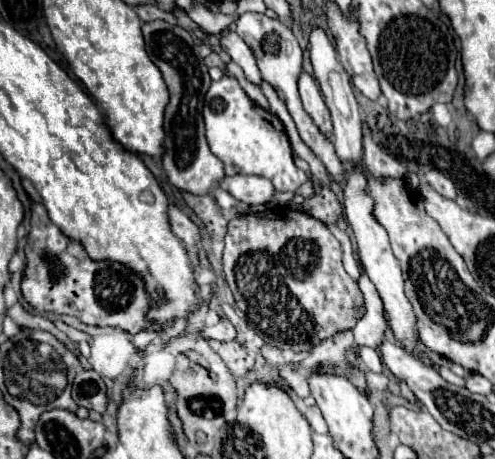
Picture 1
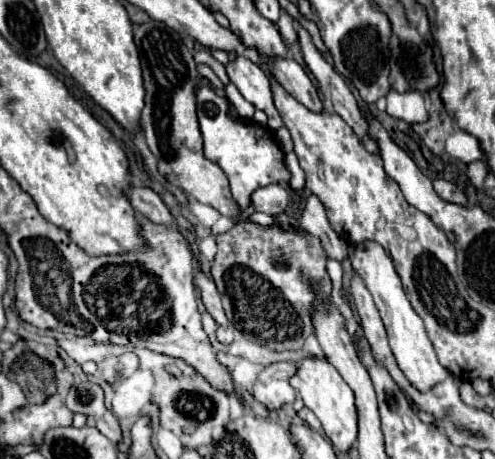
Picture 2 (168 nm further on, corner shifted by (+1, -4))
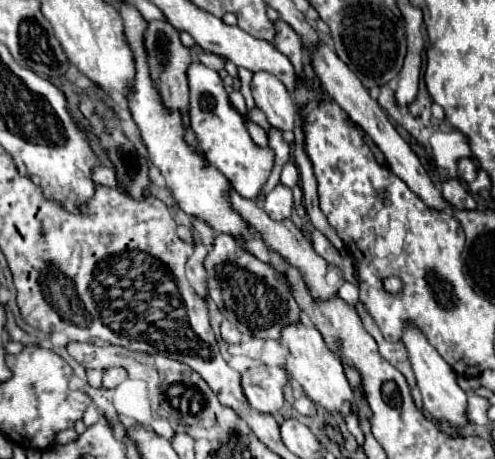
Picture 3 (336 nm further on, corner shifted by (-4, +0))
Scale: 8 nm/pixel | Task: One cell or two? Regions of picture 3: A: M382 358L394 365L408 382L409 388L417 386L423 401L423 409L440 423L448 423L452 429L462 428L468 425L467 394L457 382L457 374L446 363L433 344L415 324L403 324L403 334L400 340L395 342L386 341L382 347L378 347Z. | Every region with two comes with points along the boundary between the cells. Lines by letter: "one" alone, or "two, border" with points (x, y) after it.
A: two, border (401, 339), (409, 362), (417, 385)

